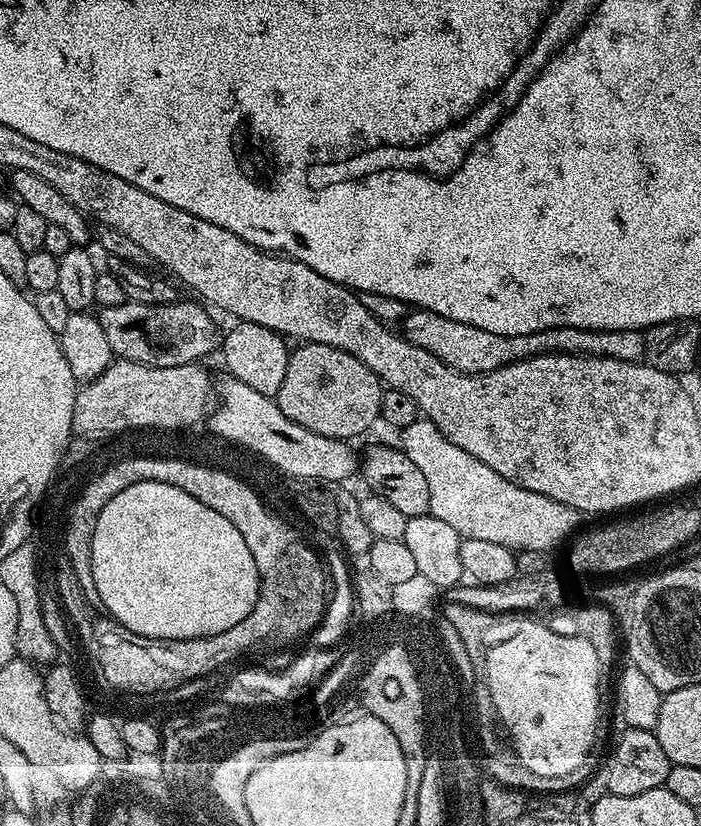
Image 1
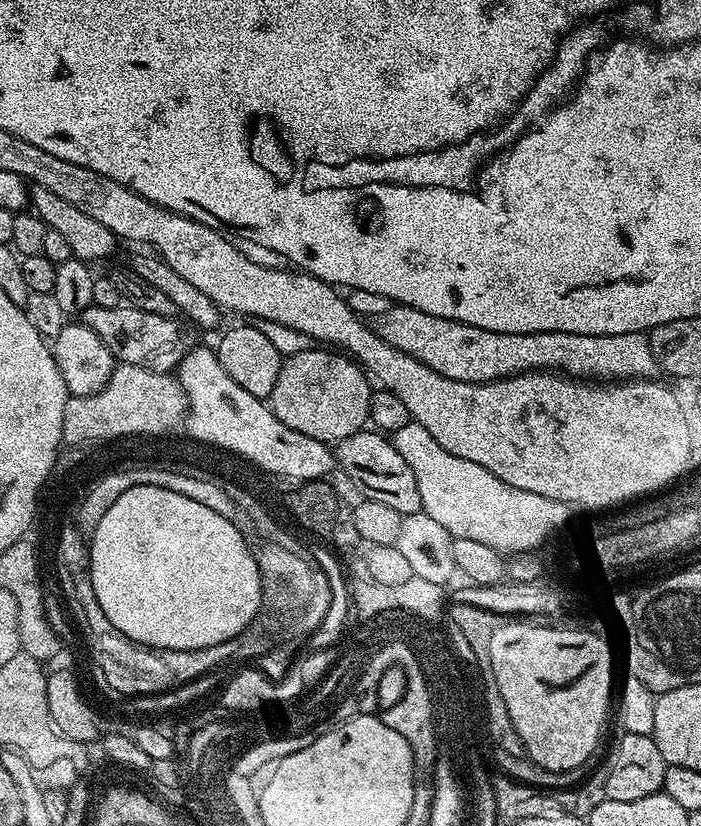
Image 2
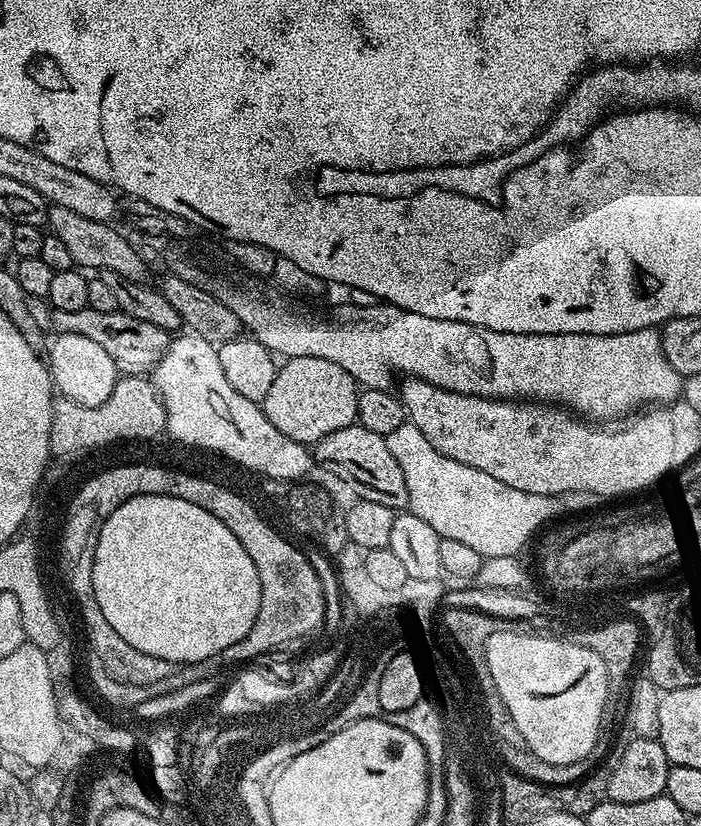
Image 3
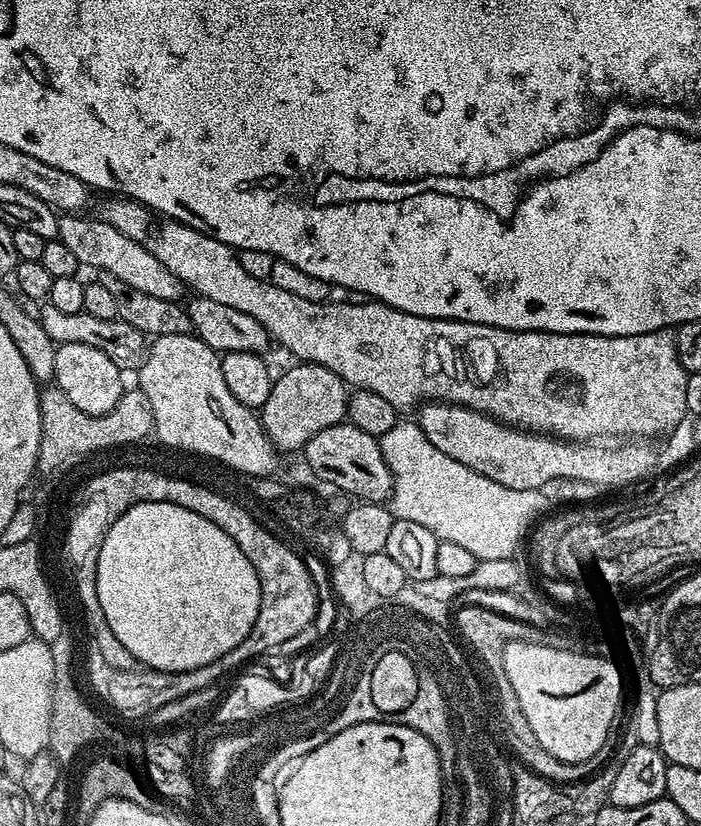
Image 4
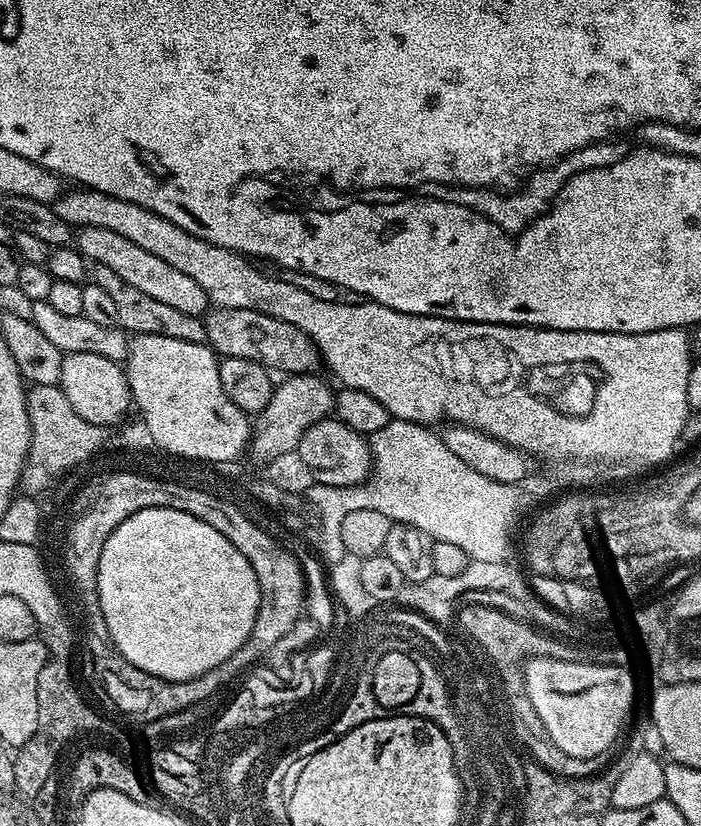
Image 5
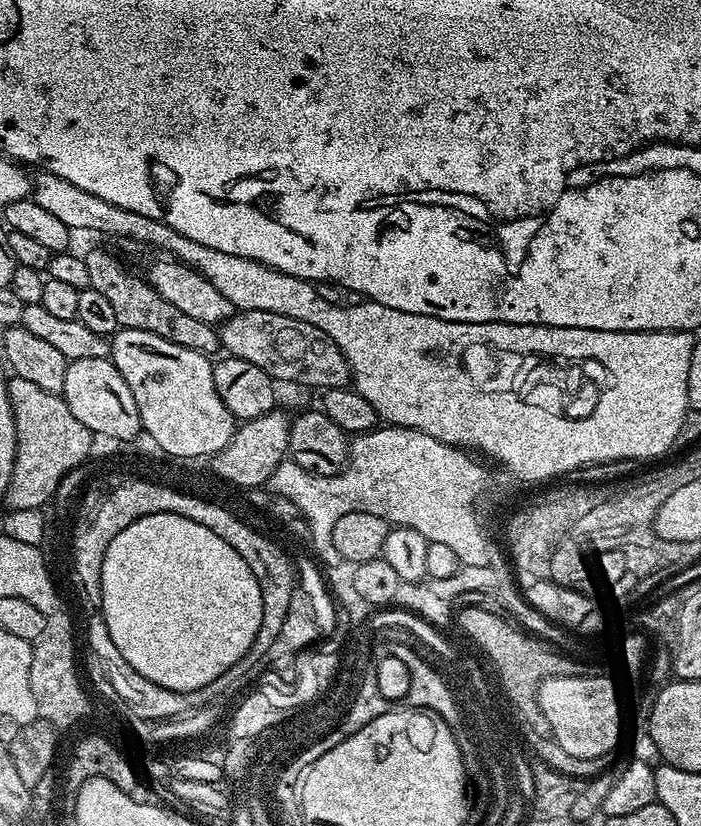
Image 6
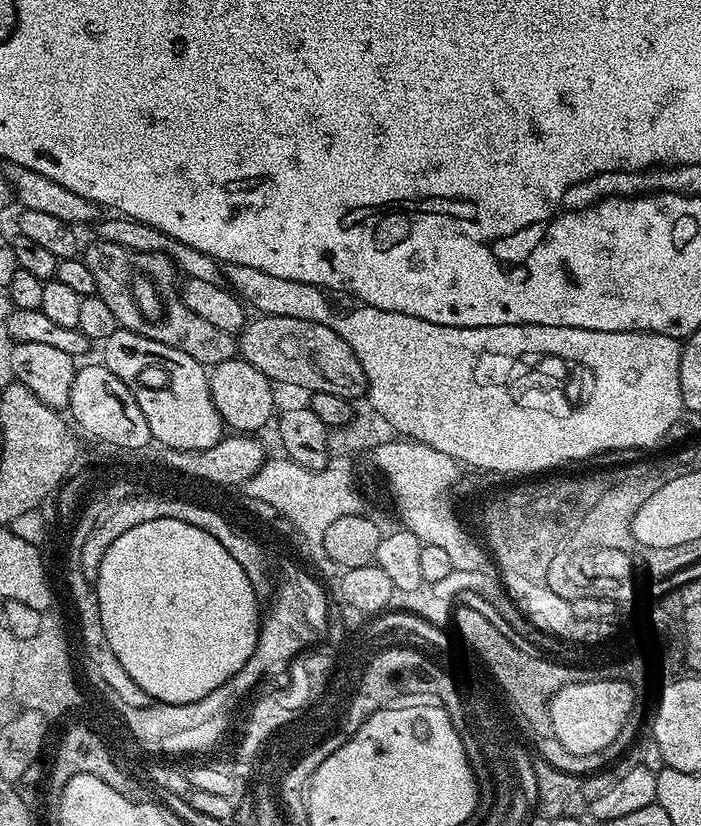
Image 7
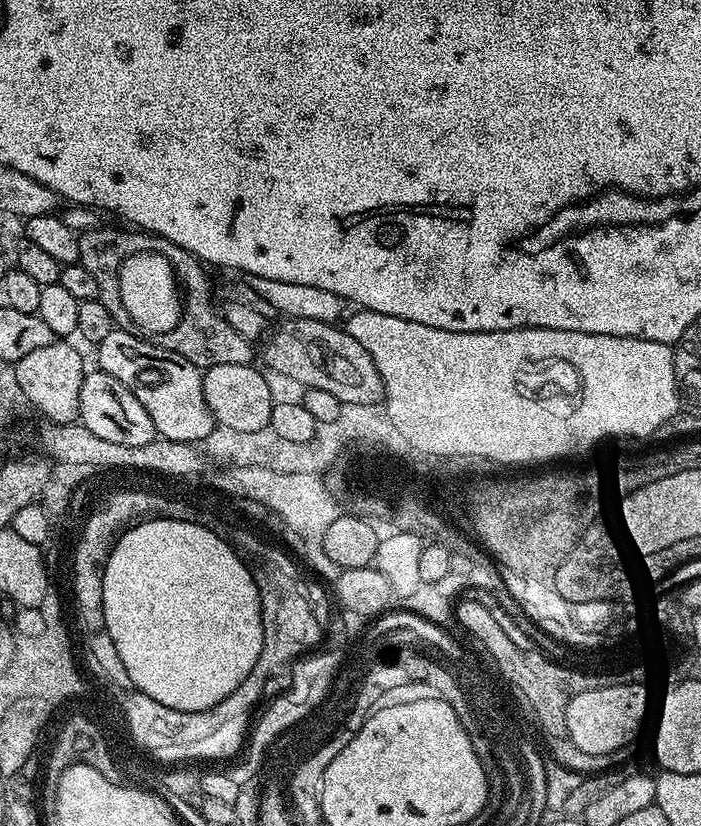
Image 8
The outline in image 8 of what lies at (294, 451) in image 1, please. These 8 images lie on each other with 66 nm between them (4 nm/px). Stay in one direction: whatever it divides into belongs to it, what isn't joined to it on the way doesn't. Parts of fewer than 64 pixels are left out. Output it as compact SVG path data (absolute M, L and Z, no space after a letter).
M119 330L111 332L95 349L95 352L96 360L100 363L97 364L99 371L110 374L110 378L118 378L118 382L122 382L122 386L126 386L126 390L130 390L130 394L134 394L134 398L138 398L142 406L146 406L146 414L150 414L154 422L157 437L165 440L186 441L193 437L206 436L212 412L206 406L204 378L201 369L191 364L186 358L182 358L182 354L172 353L164 349L159 342L153 342L135 331Z

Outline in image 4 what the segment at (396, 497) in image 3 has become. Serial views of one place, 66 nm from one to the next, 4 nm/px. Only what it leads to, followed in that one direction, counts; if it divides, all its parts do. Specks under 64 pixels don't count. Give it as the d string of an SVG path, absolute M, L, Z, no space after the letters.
M347 422L326 426L308 443L308 459L315 465L316 471L327 475L350 496L358 496L364 502L384 502L392 494L392 475L390 466L380 449L379 439L366 430Z

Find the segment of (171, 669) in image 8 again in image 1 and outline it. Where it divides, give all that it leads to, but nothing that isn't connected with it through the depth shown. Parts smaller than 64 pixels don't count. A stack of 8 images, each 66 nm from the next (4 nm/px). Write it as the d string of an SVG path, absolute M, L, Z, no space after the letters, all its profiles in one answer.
M134 482L134 486L126 486L126 490L122 490L122 494L114 494L114 498L110 498L110 502L106 502L106 506L102 506L102 510L98 514L98 522L94 526L94 534L92 535L92 560L96 564L96 580L100 587L100 592L103 592L104 600L107 600L108 607L123 620L123 625L129 632L131 628L136 629L138 632L146 632L146 640L148 642L171 642L173 640L190 640L202 639L206 636L214 634L222 634L224 630L229 630L230 626L238 626L238 622L242 622L242 618L246 618L252 613L252 608L256 604L256 599L260 596L260 575L254 566L254 558L250 554L250 546L246 546L246 540L241 539L232 525L228 524L228 518L222 514L218 514L218 510L210 510L210 506L206 506L202 502L198 502L198 498L194 498L184 489L179 489L178 486L166 486L166 482Z

